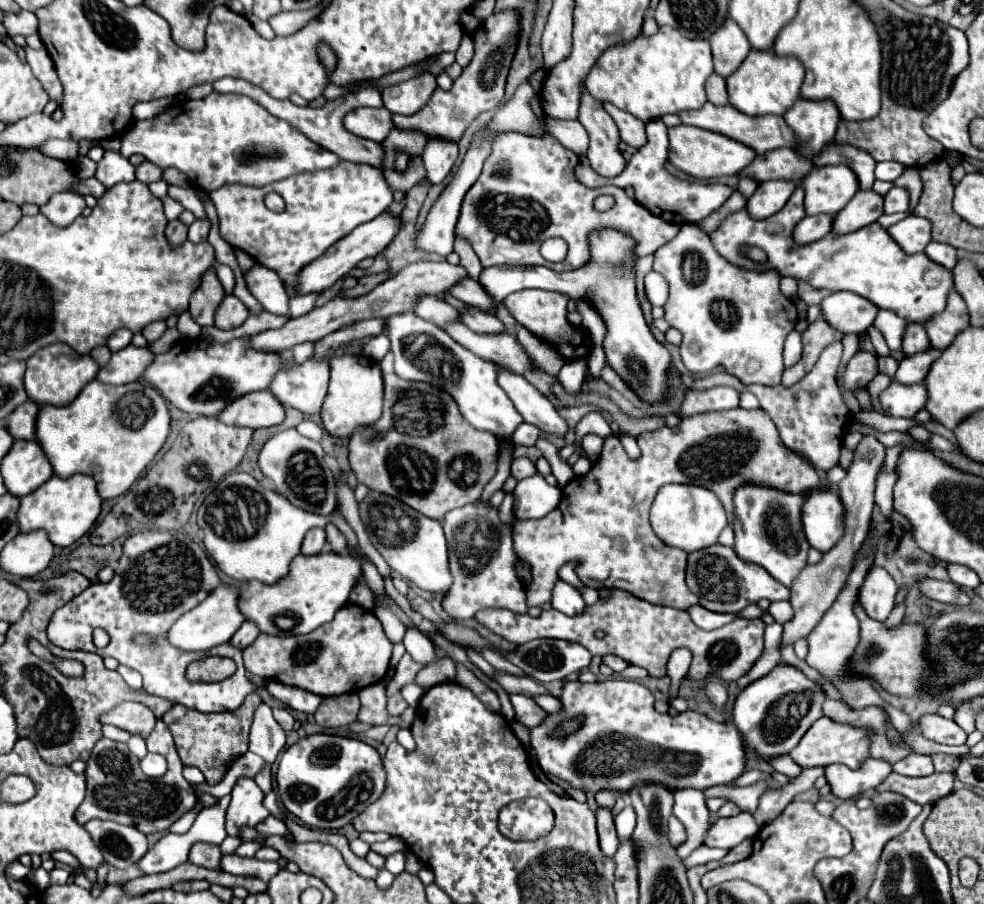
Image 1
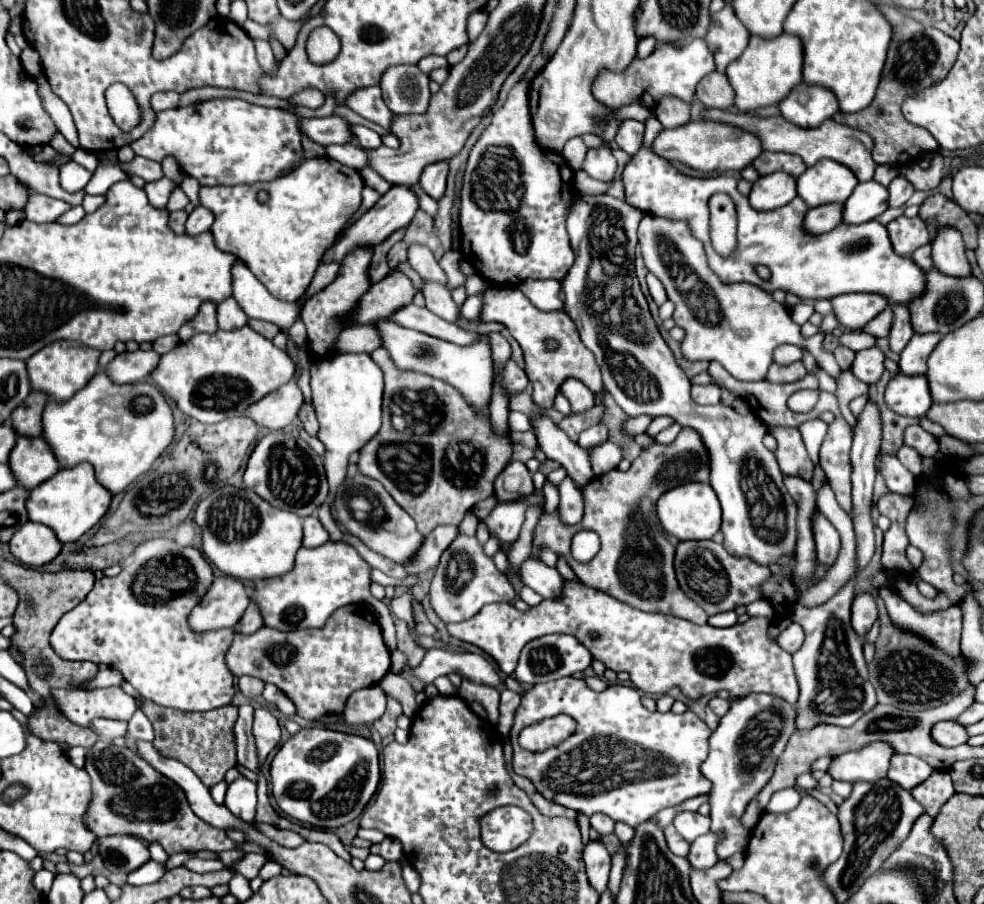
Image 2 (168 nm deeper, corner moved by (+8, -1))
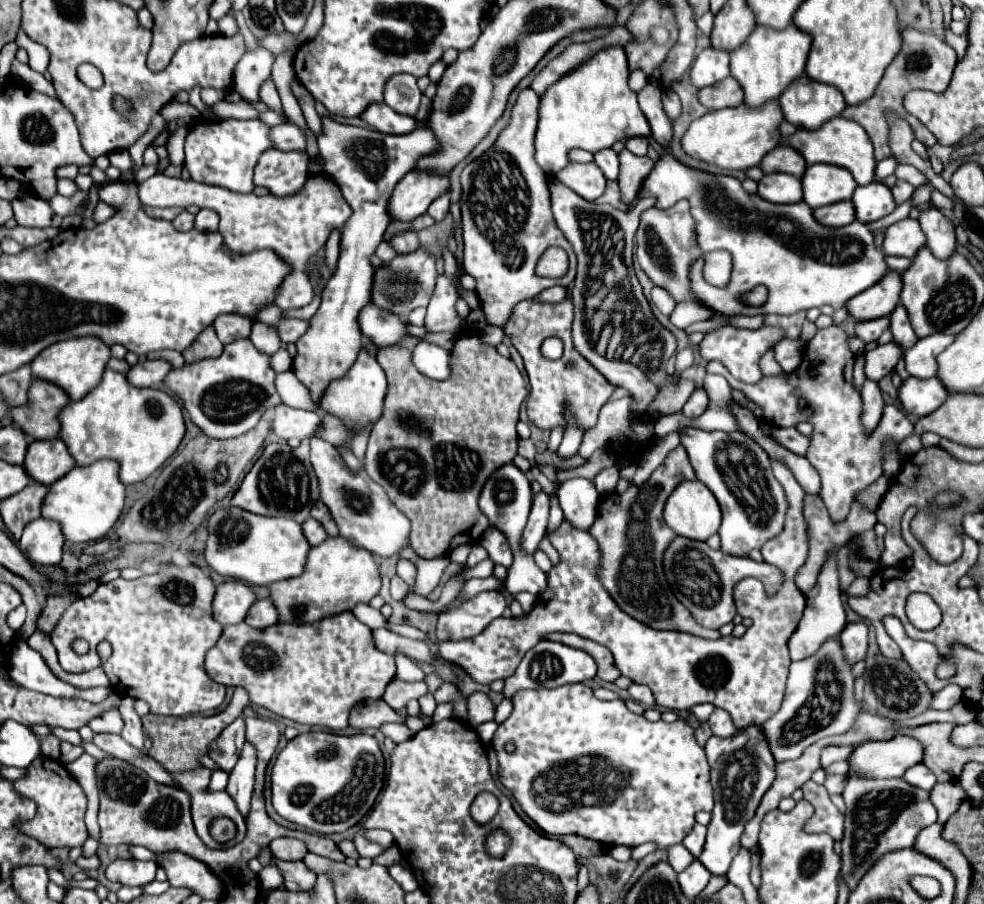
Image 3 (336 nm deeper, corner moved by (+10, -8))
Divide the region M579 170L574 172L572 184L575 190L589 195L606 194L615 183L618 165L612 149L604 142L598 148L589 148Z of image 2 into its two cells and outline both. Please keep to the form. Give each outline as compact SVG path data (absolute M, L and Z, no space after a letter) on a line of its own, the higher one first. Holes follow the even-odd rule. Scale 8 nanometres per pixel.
M607 142L601 147L589 148L582 164L579 170L587 173L589 177L601 182L615 183L618 165Z
M577 170L574 172L572 184L575 190L579 190L589 195L606 194L610 189L612 182L601 182L599 180L589 177L587 173Z

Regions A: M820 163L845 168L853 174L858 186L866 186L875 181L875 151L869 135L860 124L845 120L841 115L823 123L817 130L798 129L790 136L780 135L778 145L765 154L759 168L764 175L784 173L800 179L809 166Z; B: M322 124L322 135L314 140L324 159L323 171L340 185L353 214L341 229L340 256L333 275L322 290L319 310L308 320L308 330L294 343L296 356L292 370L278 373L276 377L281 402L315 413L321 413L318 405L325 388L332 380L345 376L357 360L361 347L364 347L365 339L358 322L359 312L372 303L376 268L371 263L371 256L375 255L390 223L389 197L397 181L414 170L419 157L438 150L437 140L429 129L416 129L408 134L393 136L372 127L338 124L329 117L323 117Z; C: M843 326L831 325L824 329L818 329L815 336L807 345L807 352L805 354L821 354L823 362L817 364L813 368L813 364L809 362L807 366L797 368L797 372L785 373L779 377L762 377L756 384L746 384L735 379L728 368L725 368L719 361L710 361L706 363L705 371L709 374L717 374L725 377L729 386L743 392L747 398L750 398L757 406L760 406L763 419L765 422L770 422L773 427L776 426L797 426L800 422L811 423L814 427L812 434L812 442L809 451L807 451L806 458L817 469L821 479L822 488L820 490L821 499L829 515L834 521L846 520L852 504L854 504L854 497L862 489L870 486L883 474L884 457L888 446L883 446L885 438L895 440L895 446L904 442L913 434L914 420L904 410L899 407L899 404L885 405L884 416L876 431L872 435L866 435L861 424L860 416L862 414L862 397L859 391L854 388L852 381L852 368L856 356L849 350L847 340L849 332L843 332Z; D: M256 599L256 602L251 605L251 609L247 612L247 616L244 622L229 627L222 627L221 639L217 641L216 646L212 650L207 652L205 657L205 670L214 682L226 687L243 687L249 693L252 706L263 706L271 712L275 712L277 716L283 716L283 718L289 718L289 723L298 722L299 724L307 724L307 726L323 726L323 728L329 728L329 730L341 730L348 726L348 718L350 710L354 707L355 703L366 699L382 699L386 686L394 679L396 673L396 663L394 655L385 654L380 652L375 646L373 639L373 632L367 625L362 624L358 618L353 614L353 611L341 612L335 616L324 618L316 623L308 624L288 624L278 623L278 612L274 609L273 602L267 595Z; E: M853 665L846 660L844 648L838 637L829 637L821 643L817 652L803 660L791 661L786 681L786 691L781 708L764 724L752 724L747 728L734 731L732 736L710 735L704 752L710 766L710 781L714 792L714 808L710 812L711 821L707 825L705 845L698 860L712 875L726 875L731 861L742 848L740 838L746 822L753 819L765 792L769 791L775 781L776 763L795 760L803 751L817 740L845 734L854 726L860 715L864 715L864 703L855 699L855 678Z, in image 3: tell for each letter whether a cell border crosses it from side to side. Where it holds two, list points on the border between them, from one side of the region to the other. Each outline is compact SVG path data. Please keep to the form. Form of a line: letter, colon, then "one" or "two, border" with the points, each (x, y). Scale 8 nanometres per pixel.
A: two, border (778, 145), (791, 147), (803, 158), (808, 166)
B: two, border (291, 371), (307, 388), (313, 402), (317, 406)
C: one
D: two, border (243, 623), (256, 629), (263, 629), (273, 623), (277, 623)
E: two, border (760, 724), (770, 752), (776, 762)

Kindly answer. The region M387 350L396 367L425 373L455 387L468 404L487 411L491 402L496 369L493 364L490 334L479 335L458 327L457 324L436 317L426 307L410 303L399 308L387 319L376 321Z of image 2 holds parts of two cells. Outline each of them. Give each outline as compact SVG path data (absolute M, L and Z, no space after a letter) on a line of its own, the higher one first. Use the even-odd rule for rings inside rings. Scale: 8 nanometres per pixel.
M413 303L399 308L398 312L393 313L387 320L403 328L426 333L426 335L431 335L459 346L474 344L475 340L480 338L477 332L465 331L459 328L457 324L436 317L426 307L419 307Z
M387 319L376 321L382 337L382 347L387 350L396 367L425 373L455 387L468 404L477 410L487 411L491 402L496 369L493 364L490 334L480 335L474 344L465 346L437 339L426 333L403 328Z

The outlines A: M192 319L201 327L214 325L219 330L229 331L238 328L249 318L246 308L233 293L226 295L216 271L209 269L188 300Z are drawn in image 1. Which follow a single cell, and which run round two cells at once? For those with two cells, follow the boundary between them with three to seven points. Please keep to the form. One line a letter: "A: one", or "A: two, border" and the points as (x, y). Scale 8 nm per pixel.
A: two, border (225, 294), (214, 311), (214, 324)

